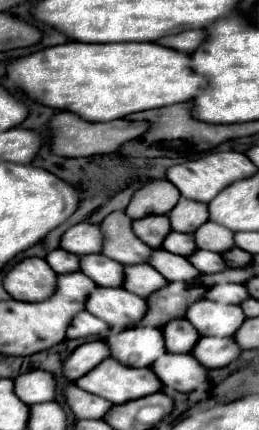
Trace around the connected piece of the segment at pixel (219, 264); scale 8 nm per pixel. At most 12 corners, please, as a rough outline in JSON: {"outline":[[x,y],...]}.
{"outline":[[195,250],[191,264],[203,274],[223,272],[225,260],[217,252]]}

